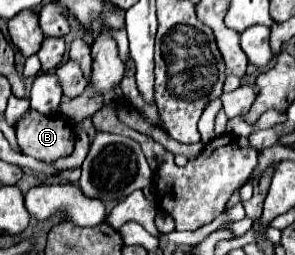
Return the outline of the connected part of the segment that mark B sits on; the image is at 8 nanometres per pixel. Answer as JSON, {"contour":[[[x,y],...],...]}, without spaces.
{"contour":[[[30,111],[18,121],[16,139],[24,155],[44,163],[70,155],[76,141],[72,125],[66,119],[46,117],[36,111]]]}

